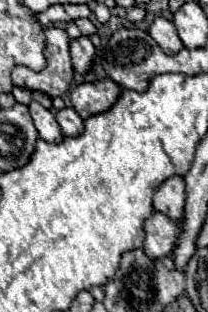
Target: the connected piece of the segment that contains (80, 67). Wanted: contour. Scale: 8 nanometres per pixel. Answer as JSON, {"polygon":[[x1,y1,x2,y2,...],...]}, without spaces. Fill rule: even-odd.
{"polygon":[[81,36,77,40,71,40,71,60,73,60,73,68,79,74,91,72,91,66,95,60,95,46,91,44,89,38]]}

